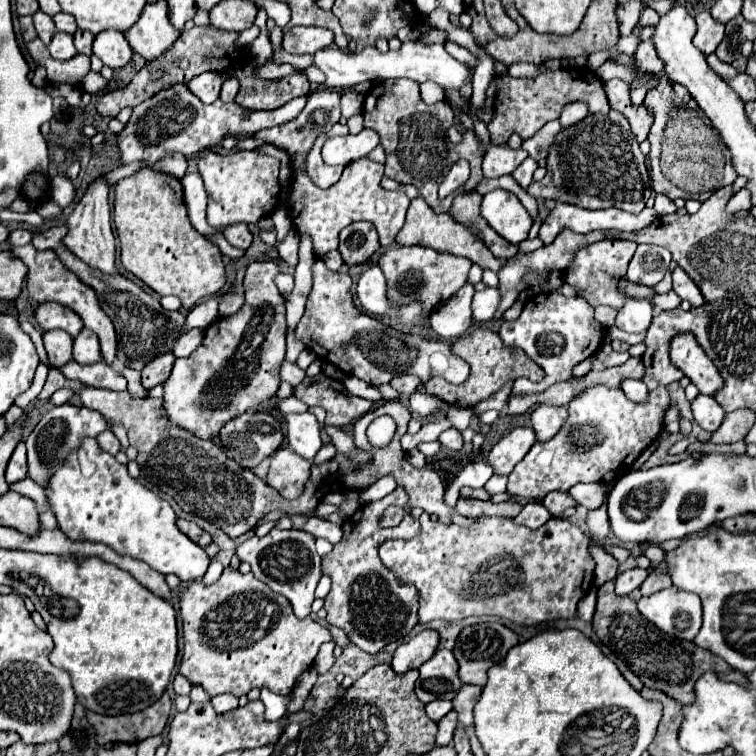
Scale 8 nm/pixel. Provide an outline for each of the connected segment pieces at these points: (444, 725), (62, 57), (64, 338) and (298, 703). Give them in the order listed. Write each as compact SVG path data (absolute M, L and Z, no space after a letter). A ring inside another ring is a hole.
M450 711L448 715L444 715L444 717L438 721L436 745L448 745L448 743L452 741L452 737L454 737L456 725L458 725L458 713L456 713L456 711Z
M58 31L58 33L54 35L54 39L50 41L48 49L50 49L50 55L52 55L54 59L58 59L58 61L68 61L68 59L72 59L72 57L78 53L76 47L74 47L72 35L60 33L60 31Z
M46 331L44 333L44 347L48 353L48 361L52 367L66 365L72 361L72 337L64 331Z
M312 667L312 669L308 669L306 673L302 673L302 675L300 675L300 679L298 679L298 683L296 683L294 691L292 691L294 701L292 701L292 705L290 705L290 709L288 709L288 713L286 713L286 715L296 713L296 711L302 707L302 701L304 701L304 697L310 693L312 685L316 683L316 677L318 677L318 673L316 673L316 669L314 669L314 667Z

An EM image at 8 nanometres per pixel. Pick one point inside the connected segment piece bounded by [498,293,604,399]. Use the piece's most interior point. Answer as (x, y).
(557, 332)

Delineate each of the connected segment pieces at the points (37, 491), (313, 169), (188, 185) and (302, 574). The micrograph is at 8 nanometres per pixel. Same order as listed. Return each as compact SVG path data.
M24 479L24 481L18 481L16 485L10 485L10 489L14 489L14 491L18 491L18 493L22 493L22 495L28 495L30 499L34 499L40 507L44 507L44 509L50 509L50 503L48 503L48 499L46 499L46 493L44 493L44 489L42 487L38 487L32 479Z
M323 134L316 139L312 151L310 151L308 157L306 157L306 170L308 175L312 177L312 181L314 181L318 187L326 189L326 187L330 187L330 185L334 185L334 183L338 181L345 166L330 166L325 164L324 161L320 161L320 150L322 146Z
M196 171L186 173L182 177L182 187L184 187L184 201L188 207L188 217L192 227L204 237L212 237L220 233L220 229L208 225L206 221L206 189L202 185L202 177Z
M272 529L264 537L252 537L252 539L244 541L236 549L236 555L240 561L250 563L256 579L266 583L274 593L284 595L292 603L296 617L304 619L310 615L310 605L314 601L314 589L322 577L322 573L320 573L322 563L320 563L320 555L316 553L314 541L316 541L316 537L306 531Z

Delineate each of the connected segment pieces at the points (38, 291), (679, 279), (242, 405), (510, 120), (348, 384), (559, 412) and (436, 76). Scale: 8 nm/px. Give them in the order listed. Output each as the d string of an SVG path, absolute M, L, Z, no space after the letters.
M32 243L24 245L24 247L12 247L14 255L18 255L26 265L28 265L28 293L36 303L60 303L70 307L72 311L76 311L80 315L80 319L84 321L84 327L92 329L98 339L100 339L100 349L102 349L102 357L106 363L112 363L116 357L116 331L114 325L110 321L110 317L104 313L104 309L100 307L100 301L96 297L94 289L88 289L88 285L84 285L76 273L72 273L64 263L60 263L60 257L56 257L54 249L46 249L46 251L38 251L34 249Z
M676 267L676 269L674 269L674 273L672 273L672 277L674 277L674 291L676 291L682 299L690 301L690 303L692 303L692 307L706 305L704 295L700 293L698 285L688 277L688 273L686 273L684 269Z
M274 261L250 263L244 275L246 301L242 309L236 315L214 321L206 329L202 345L190 357L176 359L172 375L164 383L164 411L174 425L188 429L192 435L200 439L212 441L214 437L218 437L218 431L224 423L242 415L246 409L258 407L260 403L276 395L280 385L280 365L286 353L286 341L284 341L286 307L284 307L284 297L280 295L274 283L276 275L278 275L278 265Z
M584 67L544 71L536 79L514 79L510 75L494 75L490 87L486 91L486 105L480 113L484 123L488 125L490 137L494 145L508 141L510 133L518 133L522 139L530 139L544 123L560 119L564 105L584 101L588 105L588 113L608 113L608 97L604 93L604 83L596 77L596 73Z
M347 375L343 380L343 384L346 389L350 391L350 393L358 397L362 397L373 402L382 399L382 396L377 387L368 385L354 375Z
M538 405L532 415L532 429L536 431L538 441L550 441L564 421L568 419L568 409L566 407L550 407L550 405Z
M408 41L402 45L400 51L388 51L388 53L380 53L374 47L366 47L362 53L350 55L342 49L326 47L314 55L314 65L318 69L322 69L322 73L326 75L324 87L328 87L328 89L350 89L356 83L372 81L376 77L380 77L380 79L408 77L418 83L434 81L446 91L458 91L468 83L468 77L472 73L472 67L466 63L460 63L452 55L448 55L444 45L422 45L420 41Z

